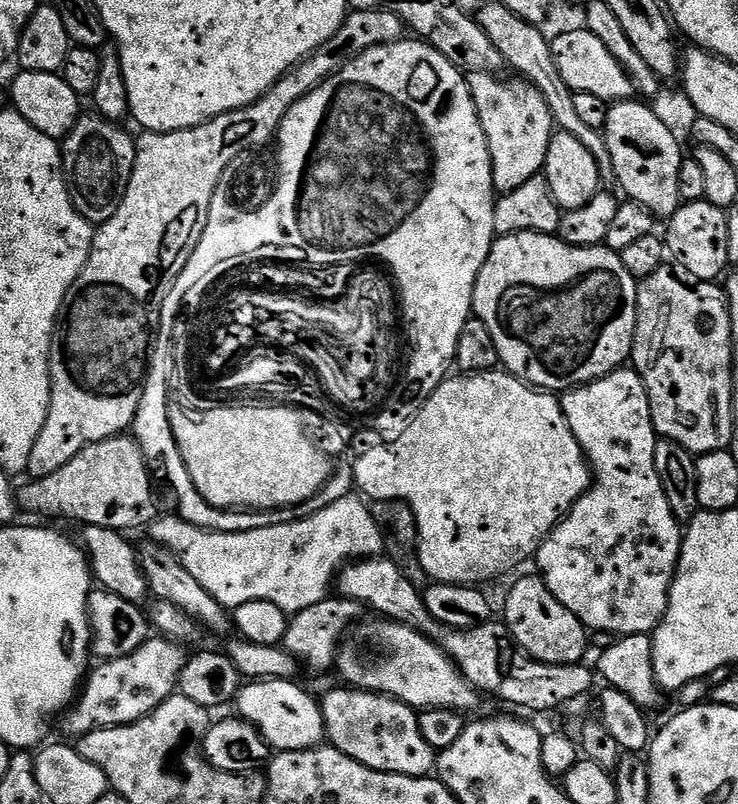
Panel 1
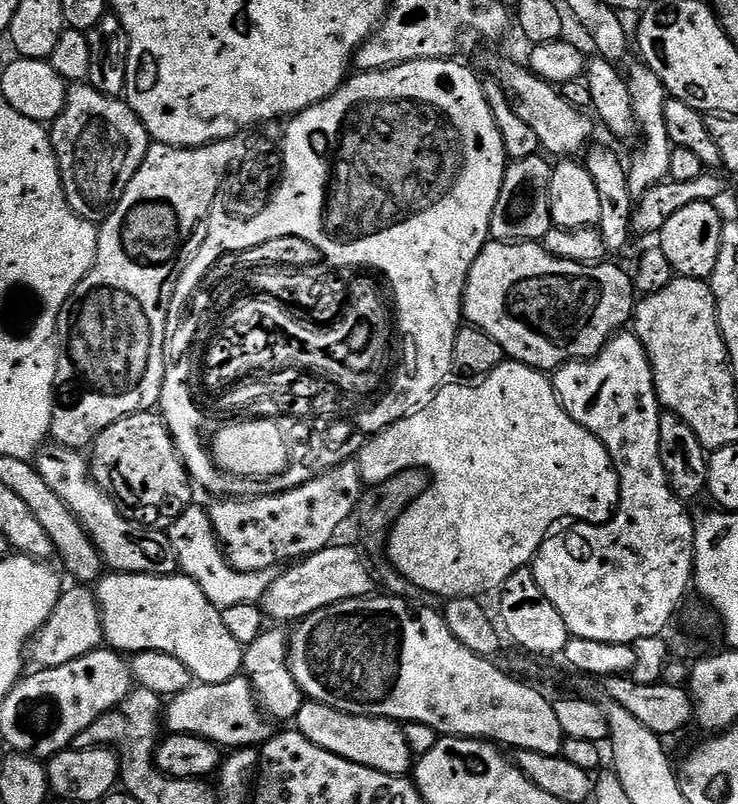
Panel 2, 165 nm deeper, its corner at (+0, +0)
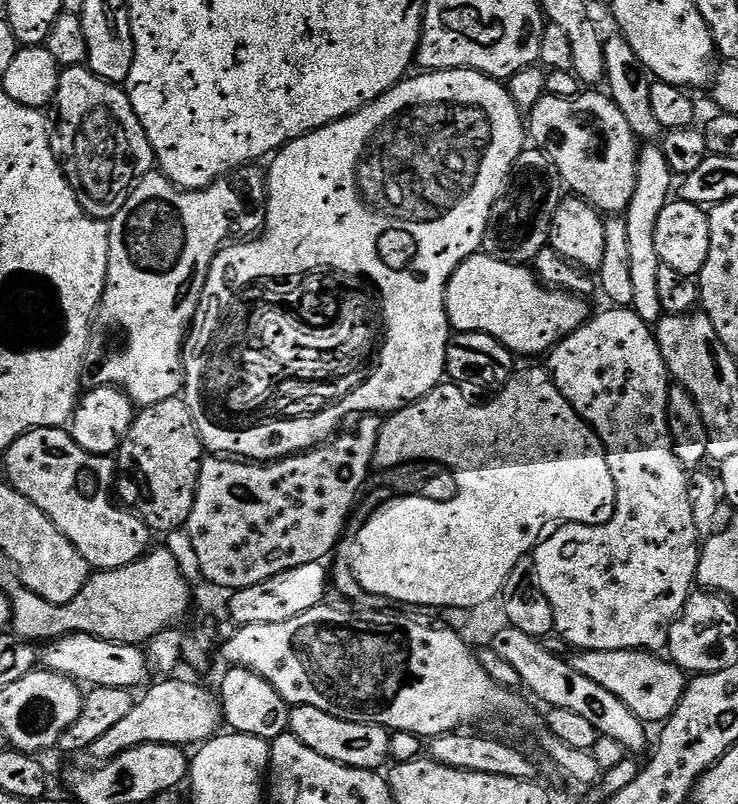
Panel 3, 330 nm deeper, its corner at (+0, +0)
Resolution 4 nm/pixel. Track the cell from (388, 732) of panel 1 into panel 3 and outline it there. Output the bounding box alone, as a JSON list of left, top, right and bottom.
[288,704,390,770]

